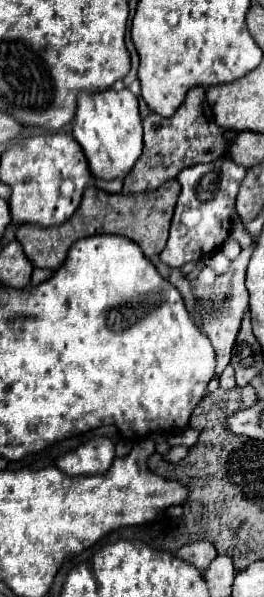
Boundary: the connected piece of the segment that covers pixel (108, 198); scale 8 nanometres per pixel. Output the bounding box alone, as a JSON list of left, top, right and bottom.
[17,179,181,269]

